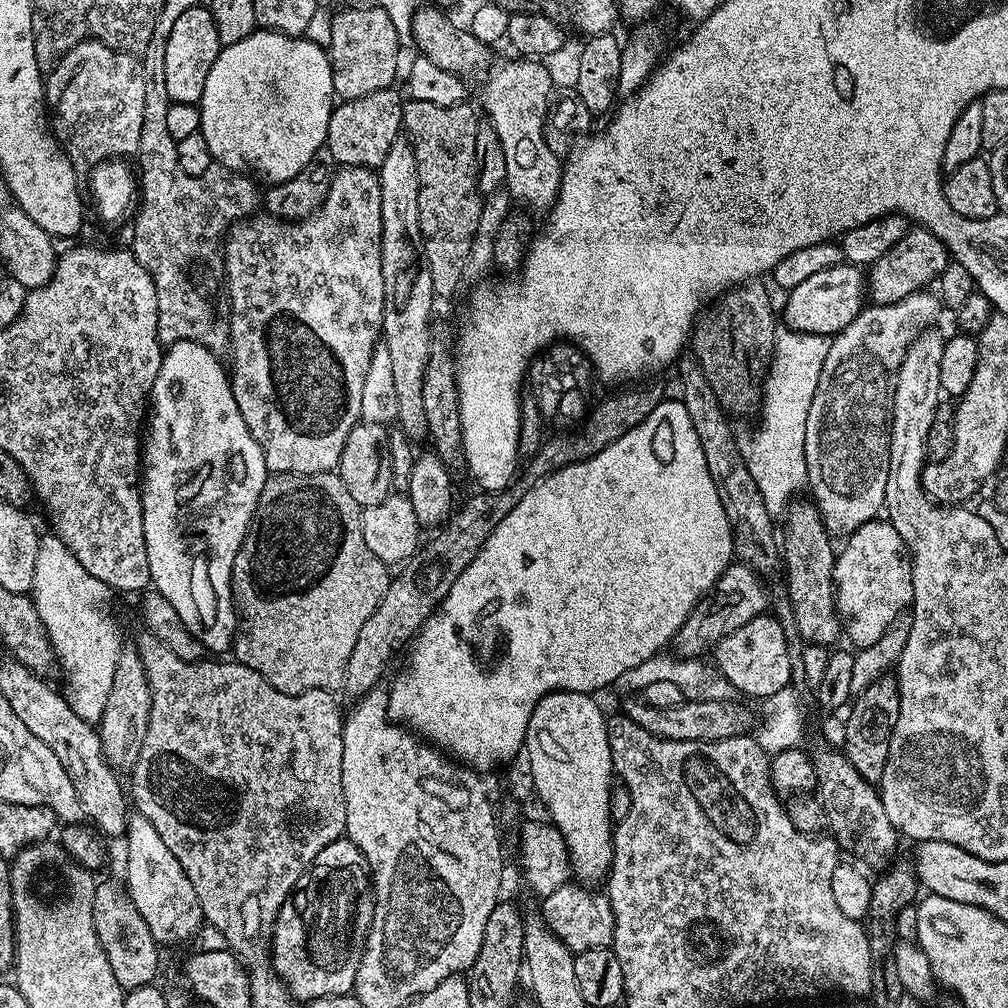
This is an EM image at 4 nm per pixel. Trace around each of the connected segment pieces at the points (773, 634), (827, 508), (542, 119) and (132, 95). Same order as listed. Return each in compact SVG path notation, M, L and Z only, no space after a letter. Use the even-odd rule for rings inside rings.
M765 614L746 622L734 634L722 638L714 649L714 668L728 679L741 697L765 698L791 685L791 668L786 635L775 615Z
M921 290L902 298L902 302L893 304L877 304L875 306L865 307L846 330L842 330L837 336L831 337L826 354L826 362L822 366L822 378L814 390L814 402L810 402L810 414L806 418L806 438L804 439L804 453L806 454L806 466L808 467L807 487L812 488L811 499L814 501L820 517L824 520L824 528L829 534L836 538L847 538L852 535L854 530L858 530L866 522L877 519L881 515L882 509L886 504L886 478L890 470L890 433L892 433L892 407L894 406L894 388L896 386L896 375L902 366L904 356L908 352L908 347L915 340L929 331L936 320L936 315L942 312L942 304L935 295L931 296L931 291Z
M423 5L419 7L419 9L415 12L413 16L413 20L411 22L411 32L410 32L411 41L414 40L415 46L418 48L417 53L427 58L428 61L432 62L434 66L439 66L442 70L450 70L452 73L466 78L468 74L472 74L474 72L486 72L488 71L488 83L484 84L480 88L480 104L479 107L482 109L484 107L484 112L486 115L487 123L491 124L492 129L494 130L494 134L498 134L498 142L502 142L502 154L506 154L506 187L508 189L509 194L512 195L513 201L525 204L528 208L533 208L534 211L543 213L545 210L551 209L552 205L556 202L556 196L560 193L560 174L562 171L562 160L561 157L556 156L551 150L550 146L546 146L546 142L544 141L544 123L546 122L546 118L548 117L548 110L550 105L553 103L554 95L552 96L552 78L550 76L549 70L542 64L541 61L532 59L532 58L512 58L516 60L506 60L504 58L500 58L492 63L492 52L493 49L482 42L478 41L478 38L474 37L472 32L466 32L464 30L460 30L459 28L453 26L450 23L450 20L447 16L447 13L436 7L435 5L427 6Z
M83 40L78 42L78 46L74 46L53 66L46 76L44 85L44 98L46 101L47 111L50 113L50 127L52 135L56 137L56 141L64 149L64 153L70 158L70 162L75 166L77 173L88 174L96 163L102 162L104 159L128 158L128 155L139 153L140 139L142 138L142 106L145 105L145 79L143 78L143 66L141 57L131 52L120 52L117 48L111 48L102 43L101 40Z

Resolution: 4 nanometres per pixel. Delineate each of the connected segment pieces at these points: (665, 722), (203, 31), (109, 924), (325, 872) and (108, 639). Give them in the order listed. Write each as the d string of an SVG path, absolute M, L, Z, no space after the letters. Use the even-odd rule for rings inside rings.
M632 698L627 701L626 715L642 730L650 730L663 740L677 740L678 742L718 742L726 738L734 738L751 733L754 728L754 718L747 706L736 700L698 701L689 700L678 706L670 706L670 710L658 710L654 706L644 703L643 699Z
M197 6L178 17L166 43L166 87L171 103L199 103L206 86L206 74L210 74L210 66L214 66L221 47L211 7Z
M101 879L94 890L92 913L98 942L102 950L106 950L106 959L110 961L110 970L114 970L114 978L118 978L118 986L127 990L153 983L160 972L162 948L156 943L154 934L150 934L150 926L146 926L125 889L121 885L119 888L112 880Z
M341 838L330 842L326 850L318 850L318 858L314 858L308 870L298 878L296 888L280 907L270 933L270 967L288 987L293 1000L303 1002L327 996L347 996L355 989L360 954L368 939L368 929L372 927L372 915L376 913L367 866L362 850L358 850L352 840Z
M44 534L38 546L38 562L34 566L30 595L38 610L38 618L42 618L42 626L46 626L59 667L64 667L62 695L78 718L95 725L102 710L106 710L106 698L114 682L114 666L118 666L122 647L116 624L104 609L110 589L89 574L86 566L74 558L59 536Z

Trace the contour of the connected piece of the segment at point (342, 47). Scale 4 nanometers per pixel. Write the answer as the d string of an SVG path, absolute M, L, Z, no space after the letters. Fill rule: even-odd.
M360 6L336 12L330 26L326 51L332 61L332 90L341 101L366 98L374 90L391 88L400 68L402 35L379 8Z

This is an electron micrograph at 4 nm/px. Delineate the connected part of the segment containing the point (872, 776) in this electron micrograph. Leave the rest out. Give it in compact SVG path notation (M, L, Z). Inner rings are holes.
M891 675L884 676L878 682L871 684L865 692L859 693L851 708L852 713L849 714L848 720L843 721L845 734L843 754L866 782L879 785L886 770L886 758L890 754L890 738L898 722L900 685Z

